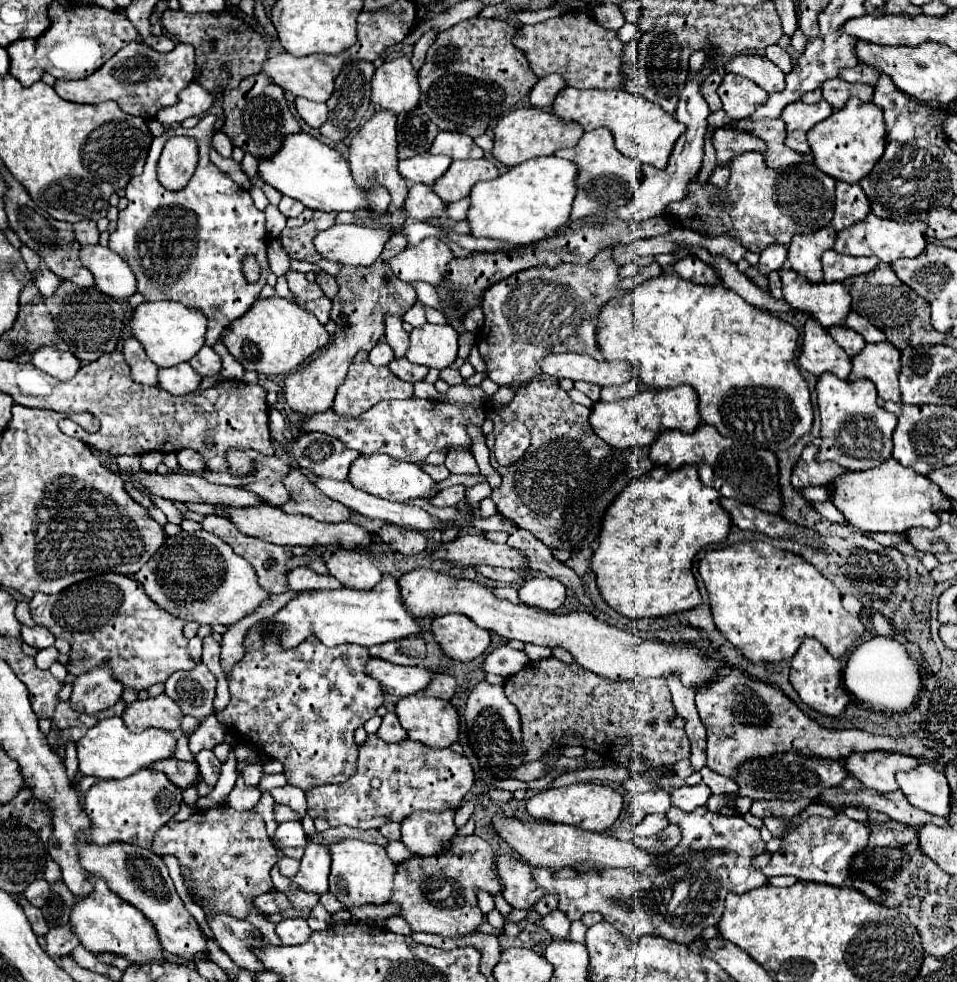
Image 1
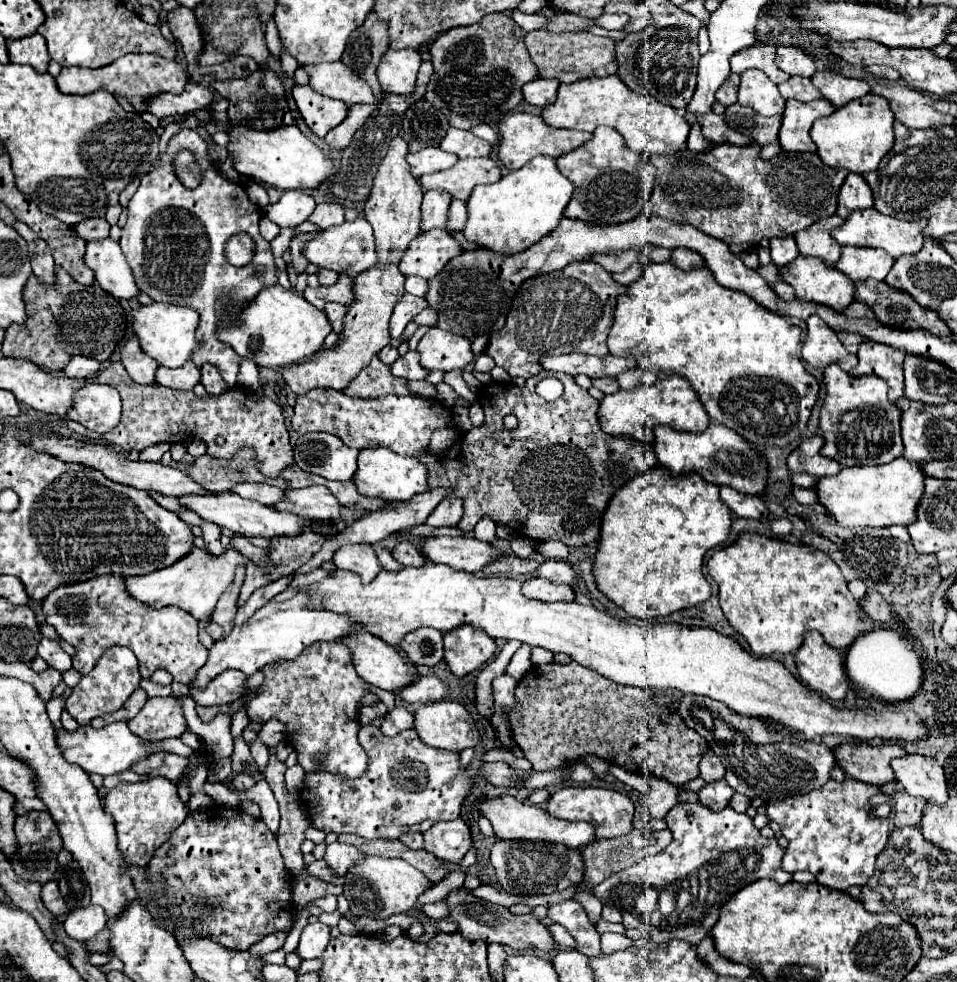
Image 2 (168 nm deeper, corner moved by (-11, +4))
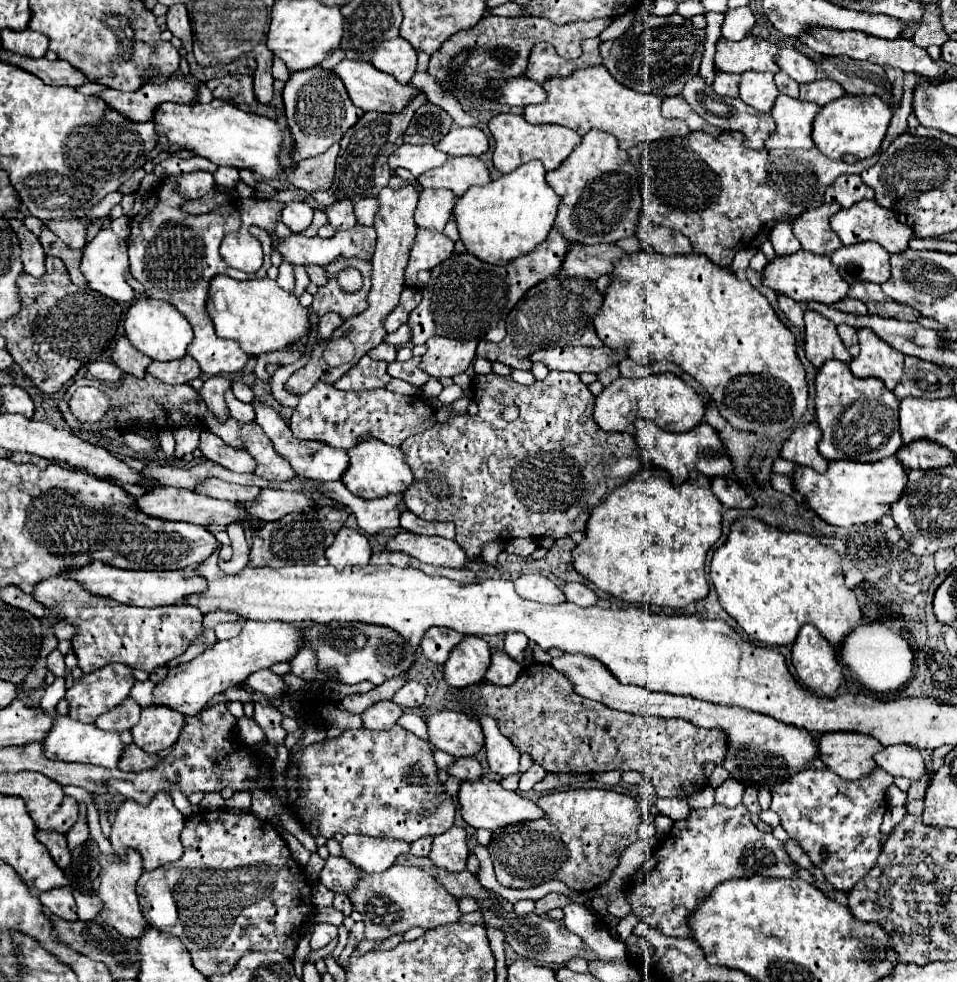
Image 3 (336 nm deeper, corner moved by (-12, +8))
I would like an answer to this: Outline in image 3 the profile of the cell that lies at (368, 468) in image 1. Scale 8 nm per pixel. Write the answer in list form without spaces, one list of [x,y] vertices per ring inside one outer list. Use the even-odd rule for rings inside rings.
[[[366,439],[348,451],[348,471],[342,475],[342,483],[362,499],[376,499],[390,493],[402,493],[414,481],[412,469],[404,463],[404,453],[398,447],[386,445],[384,441]]]

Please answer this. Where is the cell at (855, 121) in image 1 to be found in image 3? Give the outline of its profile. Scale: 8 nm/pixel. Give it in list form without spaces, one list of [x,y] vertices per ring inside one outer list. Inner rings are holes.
[[[844,95],[826,103],[814,119],[812,139],[814,145],[828,159],[840,161],[844,155],[854,155],[858,159],[872,157],[886,137],[888,125],[892,119],[892,109],[878,95]]]

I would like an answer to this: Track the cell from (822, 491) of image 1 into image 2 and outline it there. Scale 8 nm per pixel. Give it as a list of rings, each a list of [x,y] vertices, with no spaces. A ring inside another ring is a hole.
[[[793,473],[793,475],[791,475],[791,481],[793,481],[795,485],[799,485],[799,487],[805,487],[805,489],[813,489],[815,483],[817,483],[815,477],[805,475],[805,473]]]

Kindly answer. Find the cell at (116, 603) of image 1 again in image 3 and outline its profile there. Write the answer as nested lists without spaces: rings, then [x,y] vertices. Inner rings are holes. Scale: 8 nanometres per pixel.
[[[54,575],[52,579],[40,581],[36,585],[36,591],[32,591],[32,597],[38,603],[42,603],[50,611],[50,615],[60,615],[76,627],[72,647],[78,657],[78,667],[84,673],[92,673],[100,667],[106,667],[108,663],[128,663],[128,667],[132,667],[132,669],[142,669],[146,673],[152,673],[156,667],[166,665],[174,657],[182,655],[188,649],[188,645],[202,633],[200,631],[202,613],[196,607],[190,607],[190,605],[168,605],[168,607],[154,607],[154,609],[130,607],[130,605],[116,603],[108,597],[90,595],[86,589],[80,587],[80,583],[76,583],[64,575]]]

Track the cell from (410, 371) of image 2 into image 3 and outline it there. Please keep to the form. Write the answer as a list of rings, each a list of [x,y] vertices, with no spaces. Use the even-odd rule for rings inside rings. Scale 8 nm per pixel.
[[[412,357],[410,361],[404,361],[404,363],[394,361],[394,363],[388,365],[388,375],[398,377],[398,379],[402,379],[402,381],[406,381],[406,383],[416,385],[416,387],[424,387],[424,383],[426,383],[430,377],[428,377],[418,365],[420,365],[420,357]]]

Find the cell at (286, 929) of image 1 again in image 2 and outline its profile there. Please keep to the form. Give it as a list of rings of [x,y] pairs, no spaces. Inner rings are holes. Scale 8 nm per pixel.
[[[311,921],[305,925],[305,929],[301,931],[301,939],[299,939],[299,947],[297,947],[297,955],[301,959],[317,959],[321,957],[323,949],[329,943],[329,927],[319,923],[319,921]]]

